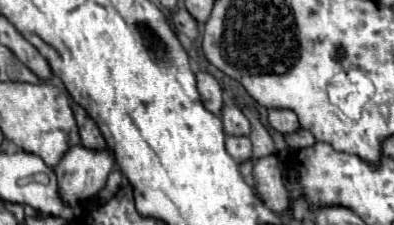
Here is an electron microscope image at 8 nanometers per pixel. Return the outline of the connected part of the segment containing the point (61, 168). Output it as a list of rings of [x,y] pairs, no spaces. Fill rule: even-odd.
[[[73,145],[57,163],[55,173],[61,189],[61,197],[69,205],[95,197],[107,181],[109,171],[115,167],[111,149],[85,149]],[[113,161],[113,165],[111,165]]]

